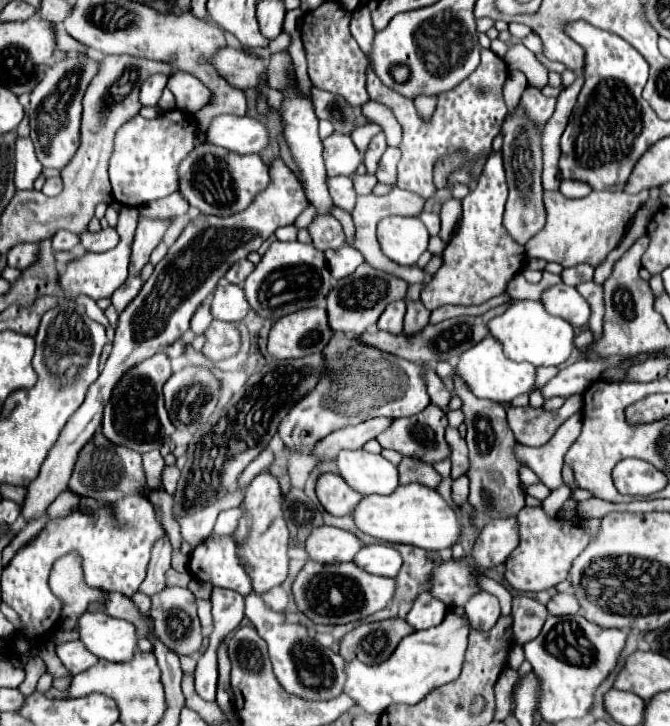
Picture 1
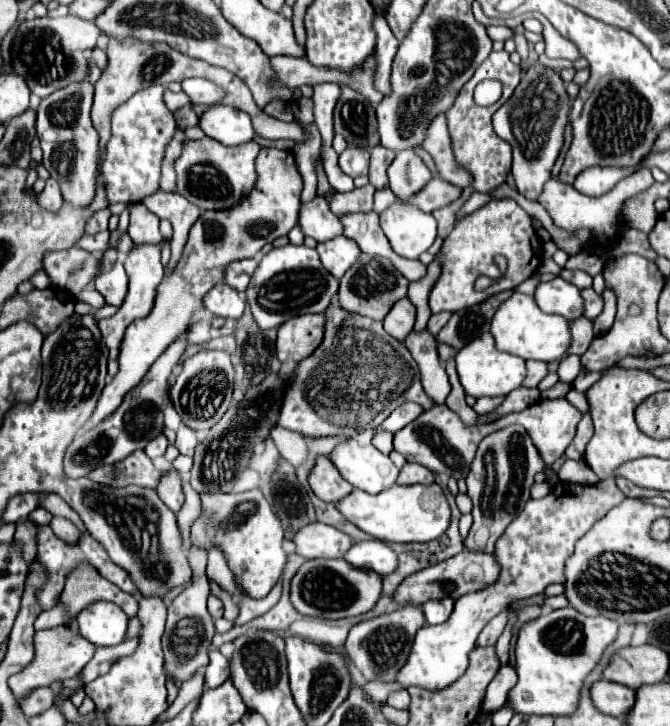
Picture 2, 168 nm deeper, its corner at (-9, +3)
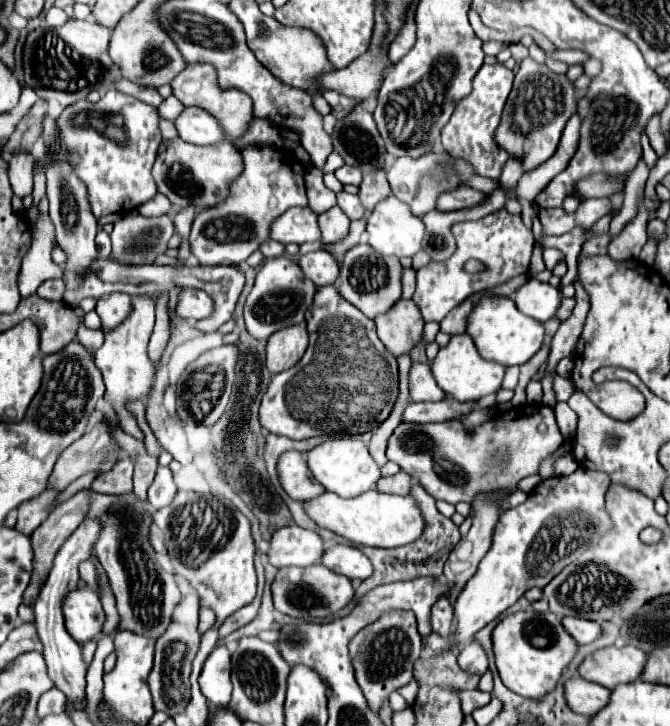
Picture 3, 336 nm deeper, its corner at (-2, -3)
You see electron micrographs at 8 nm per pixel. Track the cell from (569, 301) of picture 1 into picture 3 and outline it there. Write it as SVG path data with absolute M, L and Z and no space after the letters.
M531 277L523 287L517 289L515 303L521 313L545 323L557 317L561 293L557 287L551 287L549 283L541 283L535 277Z

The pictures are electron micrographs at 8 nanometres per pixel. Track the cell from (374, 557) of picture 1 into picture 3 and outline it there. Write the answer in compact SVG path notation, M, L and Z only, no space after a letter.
M333 545L325 551L323 561L325 567L331 567L331 571L339 571L341 575L347 575L349 579L367 579L373 575L373 565L367 559L367 555L353 547L353 545Z

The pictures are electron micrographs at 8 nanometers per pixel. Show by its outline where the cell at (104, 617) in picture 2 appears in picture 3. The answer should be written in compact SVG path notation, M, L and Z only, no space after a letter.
M75 589L71 593L73 595L67 595L63 603L65 627L79 645L85 645L91 639L101 637L105 625L105 611L95 591Z

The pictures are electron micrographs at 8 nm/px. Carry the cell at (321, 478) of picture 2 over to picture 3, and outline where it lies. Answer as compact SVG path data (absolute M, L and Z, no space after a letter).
M287 451L279 459L279 475L281 475L281 485L289 493L289 497L297 501L311 501L325 493L325 487L319 485L307 465L305 453L301 451Z

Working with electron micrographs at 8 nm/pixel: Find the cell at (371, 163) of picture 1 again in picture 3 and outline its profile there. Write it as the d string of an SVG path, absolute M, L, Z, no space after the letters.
M371 169L363 175L359 185L359 199L367 211L371 211L379 201L391 195L391 187L385 177L385 169Z

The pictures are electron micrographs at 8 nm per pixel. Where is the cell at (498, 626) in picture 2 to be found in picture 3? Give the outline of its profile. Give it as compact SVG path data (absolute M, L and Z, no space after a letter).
M471 641L467 643L461 653L459 653L459 665L471 673L477 673L477 675L483 675L489 667L489 661L487 661L487 653L483 649L481 643L477 641Z

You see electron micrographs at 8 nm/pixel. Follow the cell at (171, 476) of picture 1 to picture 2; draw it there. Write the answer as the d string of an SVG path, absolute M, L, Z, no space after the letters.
M184 481L184 495L186 495L186 501L178 513L178 525L180 525L180 531L182 531L182 537L184 537L184 543L190 545L190 525L196 521L196 517L200 515L200 497L198 493L190 487L188 481Z

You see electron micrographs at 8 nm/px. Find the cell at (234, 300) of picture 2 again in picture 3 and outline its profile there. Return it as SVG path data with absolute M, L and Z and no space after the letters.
M183 289L177 303L177 315L183 319L207 319L215 311L215 303L199 289Z

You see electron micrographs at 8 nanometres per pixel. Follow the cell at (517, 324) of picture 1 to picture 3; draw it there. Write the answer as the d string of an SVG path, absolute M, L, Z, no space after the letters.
M483 297L479 301L479 307L475 307L475 311L471 313L469 335L473 337L479 355L509 367L509 365L527 363L541 349L545 327L537 319L523 315L517 309L515 301L509 297Z

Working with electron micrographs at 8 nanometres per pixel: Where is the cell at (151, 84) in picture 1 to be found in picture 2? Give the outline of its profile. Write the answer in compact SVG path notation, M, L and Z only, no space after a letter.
M152 85L134 93L112 113L112 137L106 143L106 151L100 163L100 173L106 181L108 205L140 203L142 197L158 191L162 155L176 129L174 115L172 111L168 111L162 93L162 85Z

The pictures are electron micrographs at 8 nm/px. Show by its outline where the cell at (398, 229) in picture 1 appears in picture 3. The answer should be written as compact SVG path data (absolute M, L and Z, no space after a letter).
M393 195L381 203L375 205L373 213L367 217L367 237L369 237L369 245L383 257L413 257L419 249L421 249L421 241L425 235L425 227L423 221L419 217L415 217L409 207L395 199Z

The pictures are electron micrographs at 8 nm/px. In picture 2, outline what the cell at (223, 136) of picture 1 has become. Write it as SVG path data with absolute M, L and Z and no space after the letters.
M212 105L200 115L198 127L204 135L220 141L222 145L242 145L252 141L254 129L248 113L230 105Z

